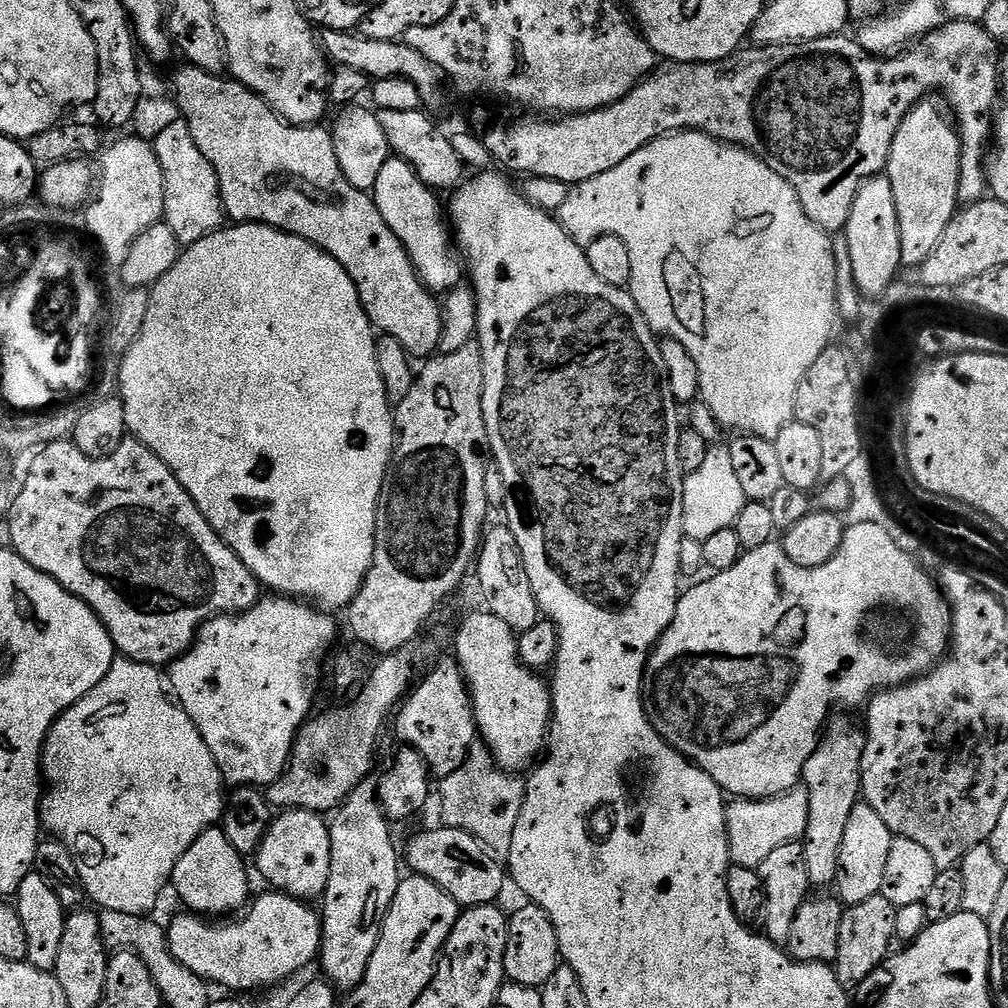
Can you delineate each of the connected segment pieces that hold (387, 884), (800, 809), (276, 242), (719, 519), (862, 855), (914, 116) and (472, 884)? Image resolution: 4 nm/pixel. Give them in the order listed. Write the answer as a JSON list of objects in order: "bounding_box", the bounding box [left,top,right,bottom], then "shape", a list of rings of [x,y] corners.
[{"bounding_box":[318,778,402,994],"shape":[[[369,778],[361,782],[353,792],[344,799],[344,803],[336,809],[334,815],[330,820],[330,878],[328,879],[328,885],[324,891],[322,897],[322,923],[320,926],[320,950],[318,953],[318,965],[324,973],[322,973],[323,979],[339,990],[341,993],[347,994],[354,991],[356,987],[362,982],[362,978],[366,974],[366,966],[370,962],[370,954],[374,954],[374,946],[378,946],[380,941],[380,931],[382,930],[382,922],[384,921],[385,914],[390,910],[390,902],[394,898],[394,894],[398,890],[400,881],[402,879],[402,871],[400,872],[400,864],[402,868],[402,860],[396,857],[396,844],[392,841],[392,832],[390,829],[390,821],[384,814],[384,809],[380,803],[380,797],[378,795],[378,784],[375,779]]]},{"bounding_box":[726,786,810,869],"shape":[[[802,786],[791,788],[790,791],[769,800],[741,799],[736,803],[740,804],[729,803],[726,807],[728,855],[735,867],[759,869],[760,864],[766,862],[766,857],[773,850],[778,850],[778,846],[803,841],[810,802],[808,791]]]},{"bounding_box":[118,223,398,610],"shape":[[[233,223],[231,226],[225,226],[216,232],[211,232],[210,235],[198,242],[187,245],[181,251],[178,262],[174,262],[174,266],[170,266],[170,274],[162,277],[152,287],[150,293],[149,310],[146,313],[145,325],[142,326],[141,333],[138,334],[138,338],[134,341],[132,348],[119,361],[120,368],[118,367],[118,395],[126,410],[128,432],[131,433],[138,443],[145,444],[169,468],[174,474],[174,478],[178,478],[180,485],[194,498],[198,510],[202,510],[206,522],[210,522],[212,529],[227,542],[230,550],[234,550],[234,554],[238,554],[238,558],[242,558],[244,565],[251,570],[265,589],[271,590],[276,594],[283,594],[289,598],[295,598],[300,602],[311,602],[321,610],[333,610],[332,608],[347,609],[353,598],[358,594],[358,590],[372,565],[374,538],[376,537],[376,511],[380,501],[380,491],[388,473],[388,464],[392,460],[393,450],[396,449],[396,438],[398,435],[394,419],[394,408],[388,402],[386,386],[382,386],[382,374],[378,374],[378,362],[376,361],[377,333],[374,331],[372,323],[368,320],[368,315],[358,298],[358,290],[354,286],[350,274],[346,274],[346,270],[342,270],[342,266],[334,258],[330,258],[330,254],[323,252],[317,244],[306,242],[300,236],[284,232],[280,228],[272,228],[268,224]]]},{"bounding_box":[679,446,745,579],"shape":[[[716,446],[706,454],[706,462],[702,462],[702,470],[684,477],[684,527],[685,538],[679,551],[680,574],[683,579],[697,579],[703,569],[702,541],[710,538],[710,534],[718,534],[718,530],[726,530],[733,527],[742,514],[742,506],[745,504],[742,494],[742,485],[738,483],[738,477],[734,475],[734,465],[730,463],[730,454],[727,447]]]},{"bounding_box":[834,802,893,906],"shape":[[[858,802],[850,810],[850,819],[846,822],[846,834],[842,834],[842,850],[838,854],[838,874],[834,885],[835,895],[841,905],[851,906],[866,902],[866,898],[880,895],[882,877],[886,875],[886,862],[893,842],[892,831],[878,818],[878,813],[863,802]]]},{"bounding_box":[886,98,961,266],"shape":[[[925,98],[915,104],[906,114],[906,118],[898,126],[894,134],[894,142],[890,146],[886,175],[894,190],[894,206],[898,210],[898,230],[902,242],[902,265],[919,266],[930,258],[930,254],[942,242],[942,234],[946,234],[946,226],[955,218],[958,205],[961,203],[958,182],[960,181],[960,138],[950,123],[949,117],[940,113],[935,99]]]},{"bounding_box":[406,827,506,908],"shape":[[[435,827],[430,829],[429,832],[418,833],[409,842],[408,860],[406,856],[407,867],[409,864],[412,867],[409,869],[415,875],[426,878],[430,882],[434,882],[434,886],[446,890],[446,894],[450,894],[450,898],[454,898],[454,902],[464,908],[477,908],[483,904],[496,904],[499,901],[500,891],[504,888],[504,880],[506,884],[506,872],[501,861],[489,854],[482,846],[482,842],[478,842],[478,838],[474,838],[457,828]]]}]

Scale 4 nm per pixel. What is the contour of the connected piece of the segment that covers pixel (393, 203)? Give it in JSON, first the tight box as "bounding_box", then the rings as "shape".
{"bounding_box":[374,158,462,294],"shape":[[[388,158],[378,170],[374,199],[378,214],[402,242],[425,288],[433,294],[447,294],[457,287],[462,280],[462,260],[454,247],[441,197],[419,180],[405,160]]]}

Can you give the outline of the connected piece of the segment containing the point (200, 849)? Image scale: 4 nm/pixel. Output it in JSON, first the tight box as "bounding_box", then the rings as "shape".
{"bounding_box":[170,827,250,918],"shape":[[[223,827],[208,828],[200,835],[198,842],[194,842],[194,846],[190,846],[190,850],[178,858],[170,884],[173,889],[176,887],[189,913],[205,918],[228,918],[239,913],[250,900],[248,868],[244,864],[247,864],[245,857],[230,846],[230,838],[226,838]]]}

